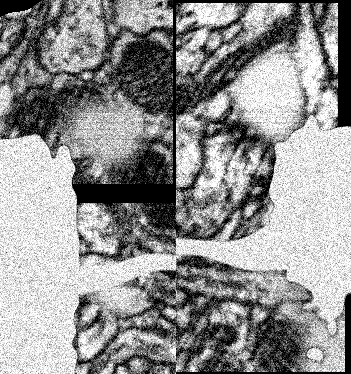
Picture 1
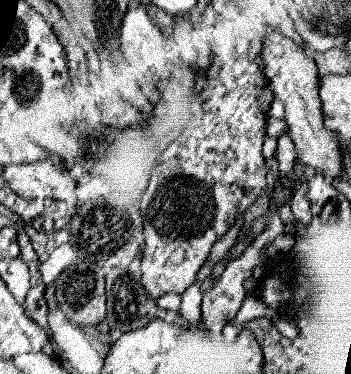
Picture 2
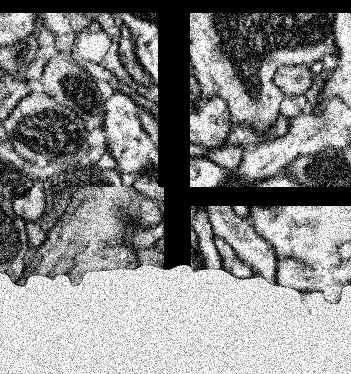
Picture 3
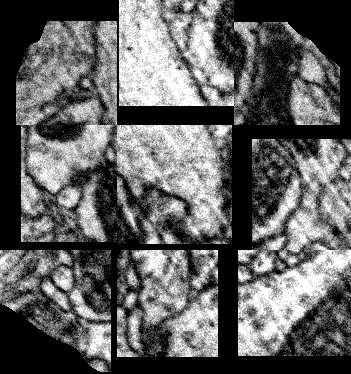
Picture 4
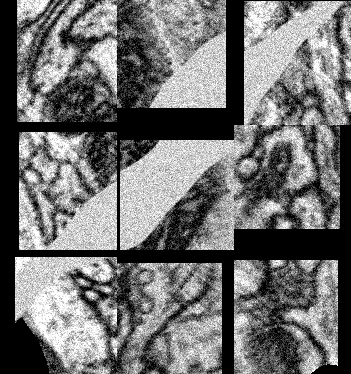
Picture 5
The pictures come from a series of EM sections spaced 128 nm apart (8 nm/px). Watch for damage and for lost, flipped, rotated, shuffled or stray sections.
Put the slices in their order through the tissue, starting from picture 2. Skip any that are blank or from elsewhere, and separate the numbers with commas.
2, 1, 3, 5, 4

